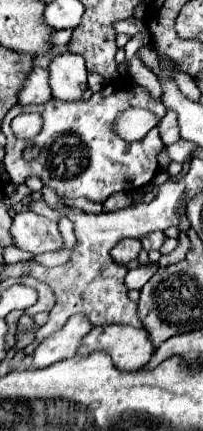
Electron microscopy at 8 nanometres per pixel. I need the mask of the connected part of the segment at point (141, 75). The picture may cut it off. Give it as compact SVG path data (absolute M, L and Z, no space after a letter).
M131 57L131 59L129 59L129 75L131 75L131 79L133 79L135 83L143 85L143 87L151 93L151 97L155 97L155 99L161 97L161 87L159 87L159 83L157 83L157 77L153 75L151 69L147 69L147 67L141 63L139 57Z

